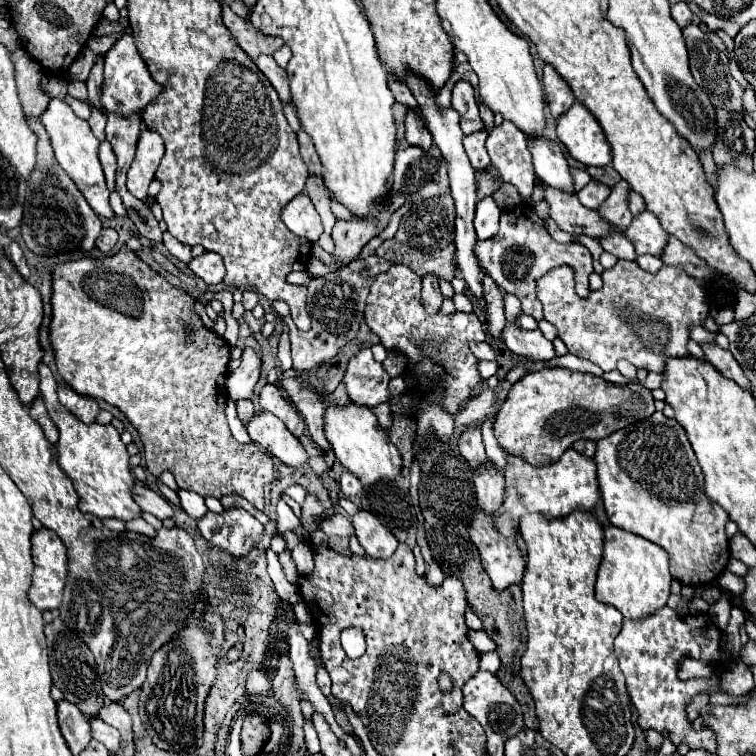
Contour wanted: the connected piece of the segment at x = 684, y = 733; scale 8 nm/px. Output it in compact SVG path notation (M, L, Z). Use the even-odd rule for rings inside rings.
M664 607L664 611L656 611L652 619L642 619L640 623L624 619L624 627L614 641L614 651L626 677L630 701L638 711L638 725L642 733L654 729L662 733L662 737L668 737L676 747L684 743L690 749L702 749L710 755L716 755L716 735L712 733L712 729L708 731L708 727L696 731L688 721L686 707L698 693L724 693L720 687L722 677L720 673L714 673L706 679L678 679L678 671L684 659L698 659L708 665L722 665L722 631L716 627L712 617L706 613L680 615L674 609Z

